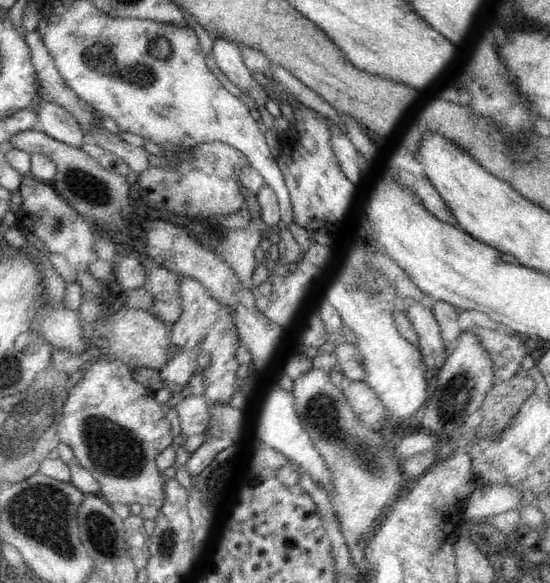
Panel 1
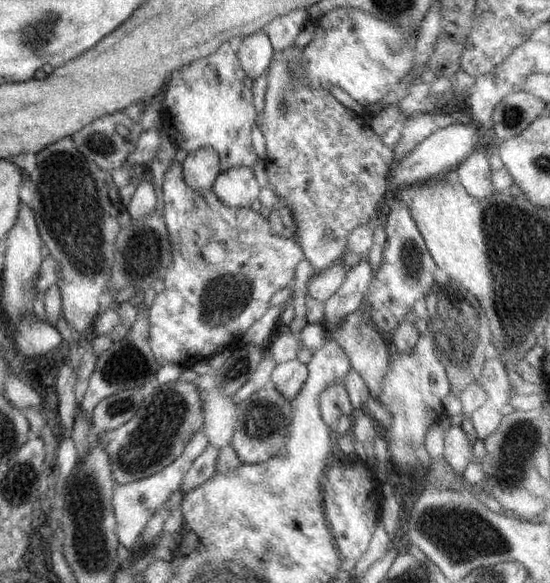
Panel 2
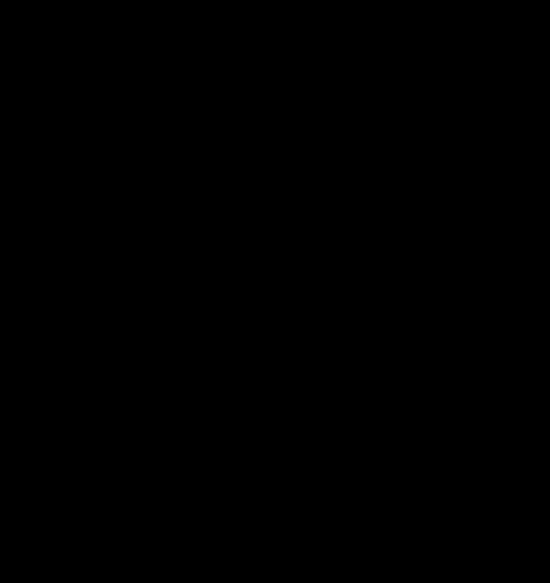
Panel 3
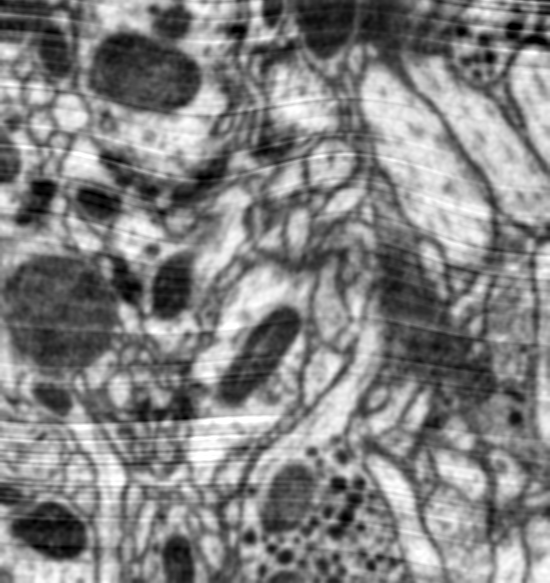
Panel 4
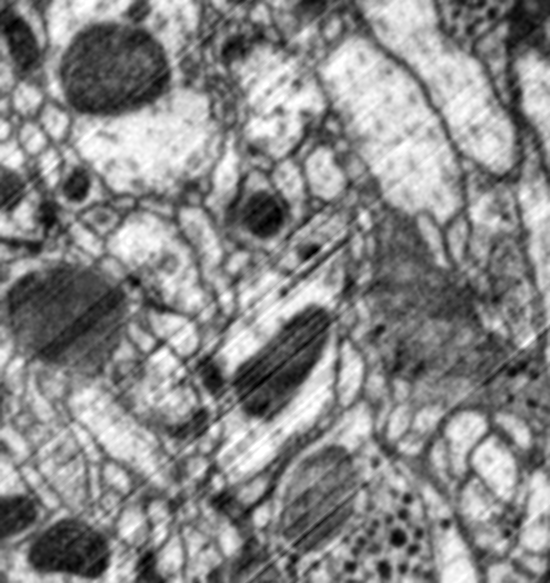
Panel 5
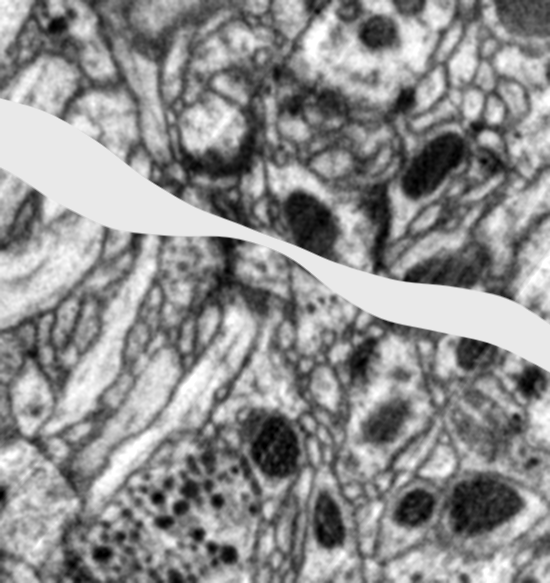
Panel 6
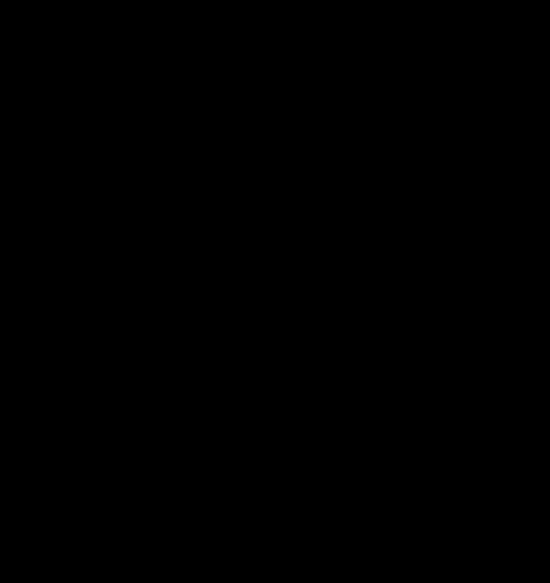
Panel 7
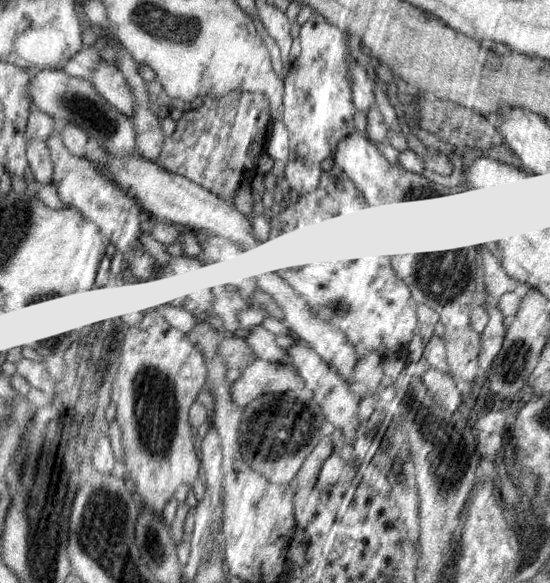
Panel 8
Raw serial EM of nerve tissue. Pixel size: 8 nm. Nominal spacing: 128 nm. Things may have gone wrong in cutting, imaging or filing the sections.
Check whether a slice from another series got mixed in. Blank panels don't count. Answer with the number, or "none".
none

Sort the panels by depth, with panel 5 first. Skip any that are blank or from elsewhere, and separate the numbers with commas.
5, 4, 6, 1, 8, 2

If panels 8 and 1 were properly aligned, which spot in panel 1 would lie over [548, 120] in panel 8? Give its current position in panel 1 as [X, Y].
[497, 188]

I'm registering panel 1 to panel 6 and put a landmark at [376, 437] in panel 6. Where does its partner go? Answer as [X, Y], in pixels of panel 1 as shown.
[121, 460]

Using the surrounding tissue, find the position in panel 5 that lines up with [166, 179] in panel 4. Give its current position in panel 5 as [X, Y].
[161, 173]

